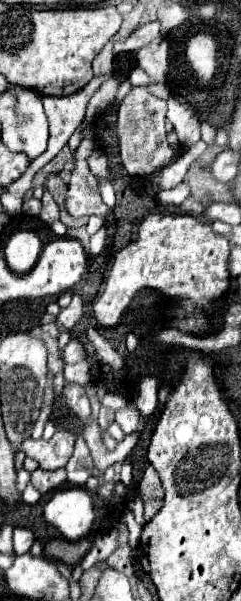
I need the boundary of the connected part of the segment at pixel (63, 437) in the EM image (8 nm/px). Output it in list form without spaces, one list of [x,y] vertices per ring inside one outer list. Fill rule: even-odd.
[[[56,431],[50,441],[44,439],[30,439],[22,443],[22,451],[26,457],[32,457],[40,463],[40,469],[52,471],[52,469],[62,469],[66,467],[68,459],[72,457],[74,451],[74,439],[76,435],[70,431]]]

